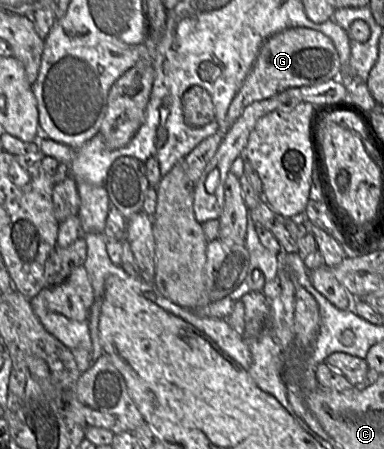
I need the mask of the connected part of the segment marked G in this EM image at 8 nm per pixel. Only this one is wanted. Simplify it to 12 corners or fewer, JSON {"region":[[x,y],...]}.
{"region":[[294,27],[262,44],[225,121],[184,157],[193,187],[247,106],[339,79],[330,38]]}

